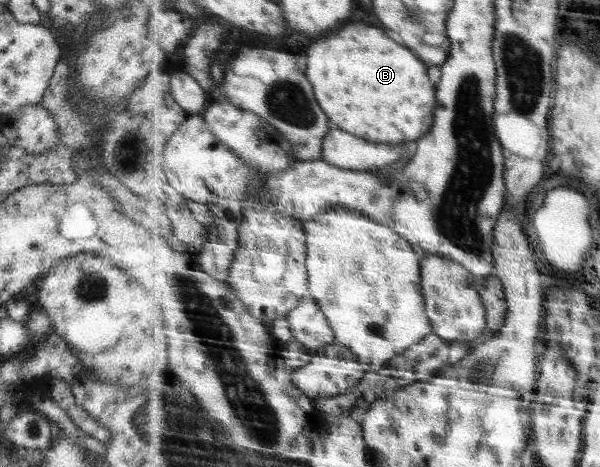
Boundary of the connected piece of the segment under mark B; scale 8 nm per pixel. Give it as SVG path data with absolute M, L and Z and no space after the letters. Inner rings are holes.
M356 23L356 25L344 25L342 27L344 29L338 29L338 33L330 35L330 37L326 37L328 34L323 34L322 41L313 43L311 46L312 49L310 49L310 53L307 53L308 56L306 57L306 61L308 62L306 69L308 79L310 79L310 82L315 87L316 96L317 98L320 97L320 106L328 113L328 117L332 117L332 121L336 121L342 129L348 129L350 133L356 133L358 137L374 143L392 143L394 145L404 143L404 141L414 141L416 143L427 137L435 126L436 110L439 102L437 88L434 87L434 83L430 79L426 62L420 59L415 50L410 49L408 46L402 46L386 35L385 31L378 29L380 27L378 25L374 27L374 25L366 25L366 23Z

